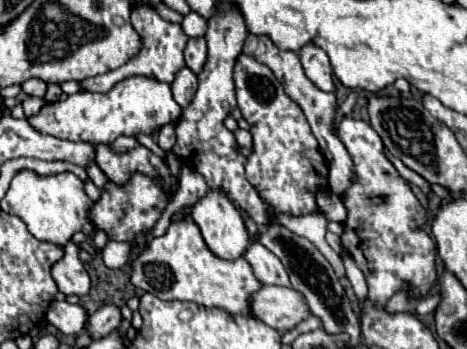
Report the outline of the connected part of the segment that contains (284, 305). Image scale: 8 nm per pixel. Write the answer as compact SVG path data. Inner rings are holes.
M263 285L255 295L251 295L251 315L283 333L293 329L311 313L303 295L293 287Z

